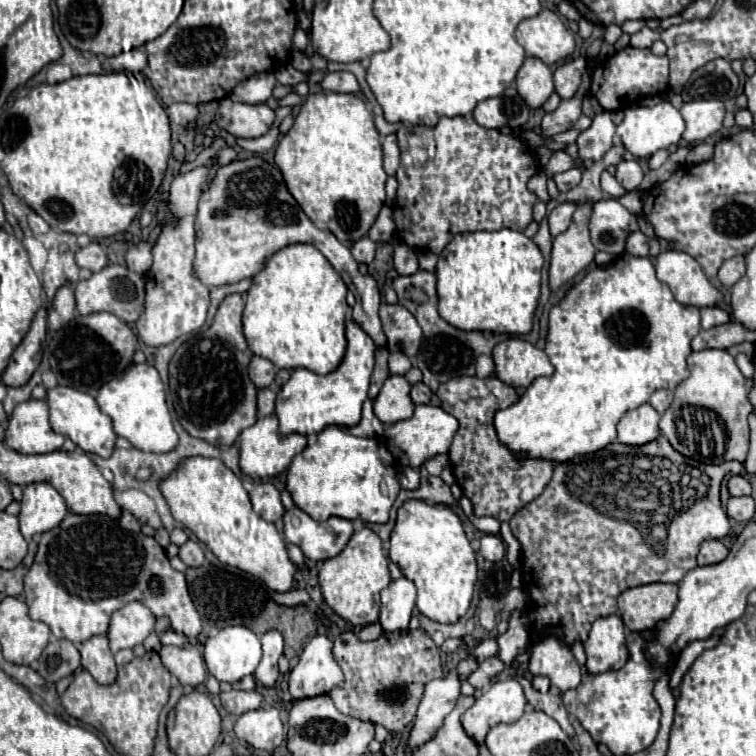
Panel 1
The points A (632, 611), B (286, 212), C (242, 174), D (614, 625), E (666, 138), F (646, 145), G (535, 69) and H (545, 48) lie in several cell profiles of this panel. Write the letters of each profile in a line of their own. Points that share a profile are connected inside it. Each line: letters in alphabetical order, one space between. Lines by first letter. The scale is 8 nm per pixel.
A
B C
D
E F
G
H

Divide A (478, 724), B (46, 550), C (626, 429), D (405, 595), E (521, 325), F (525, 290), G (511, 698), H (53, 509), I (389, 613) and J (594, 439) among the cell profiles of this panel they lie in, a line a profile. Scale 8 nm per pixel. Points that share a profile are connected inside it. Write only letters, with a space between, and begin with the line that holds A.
A G
B
C
D I
E F
H
J

